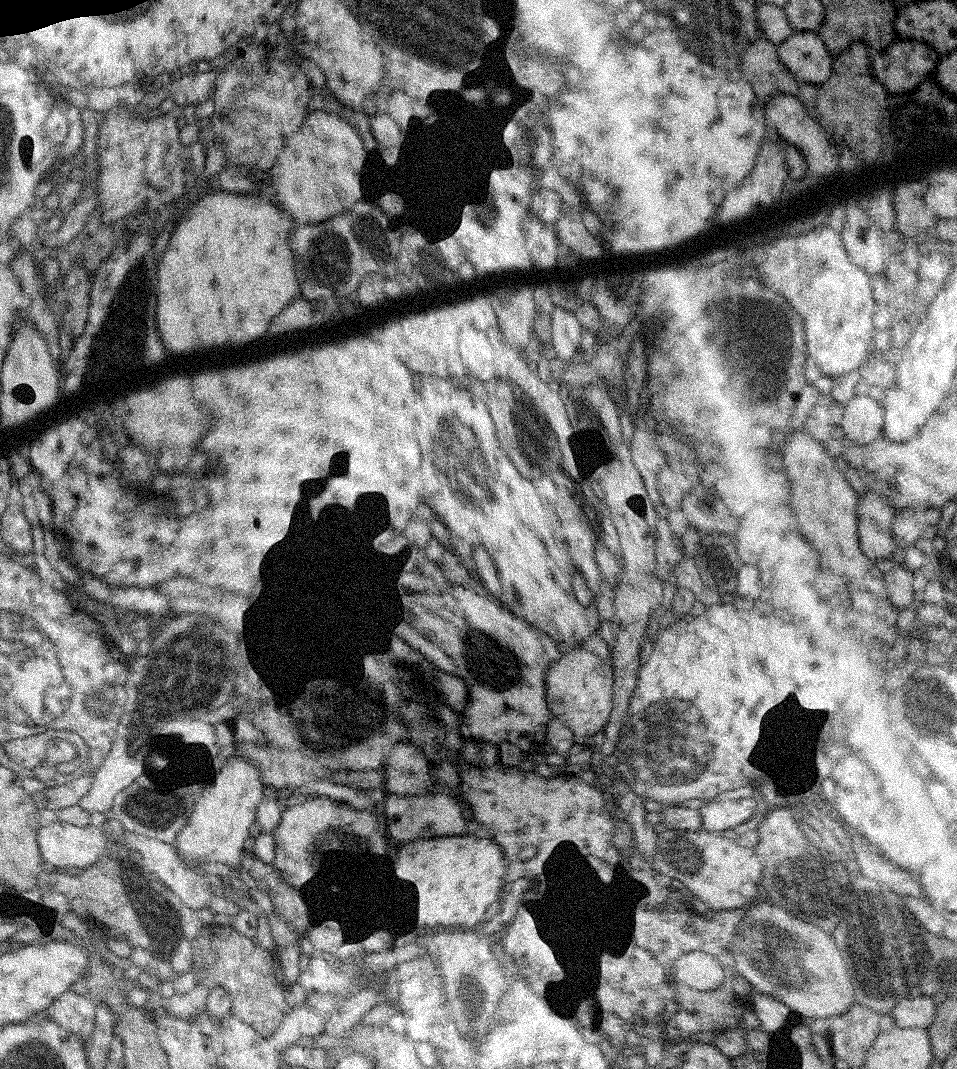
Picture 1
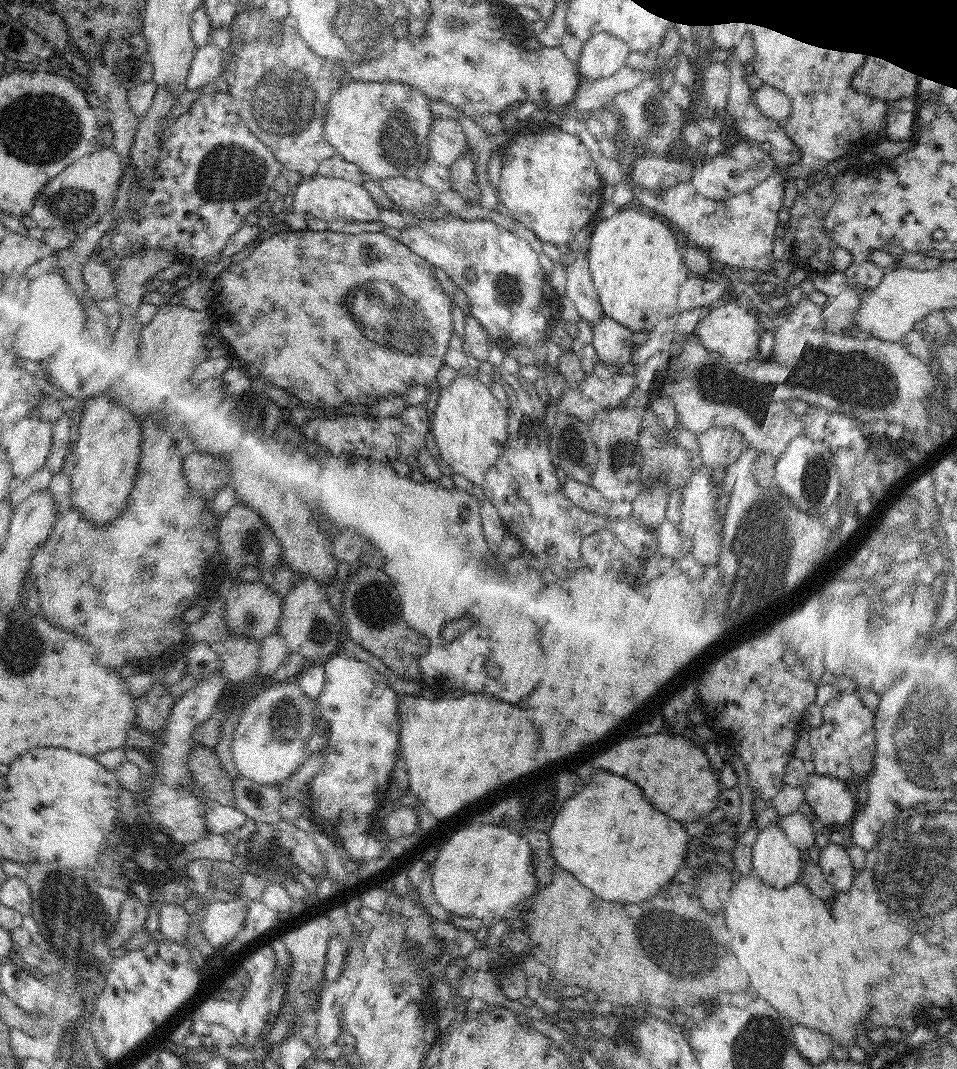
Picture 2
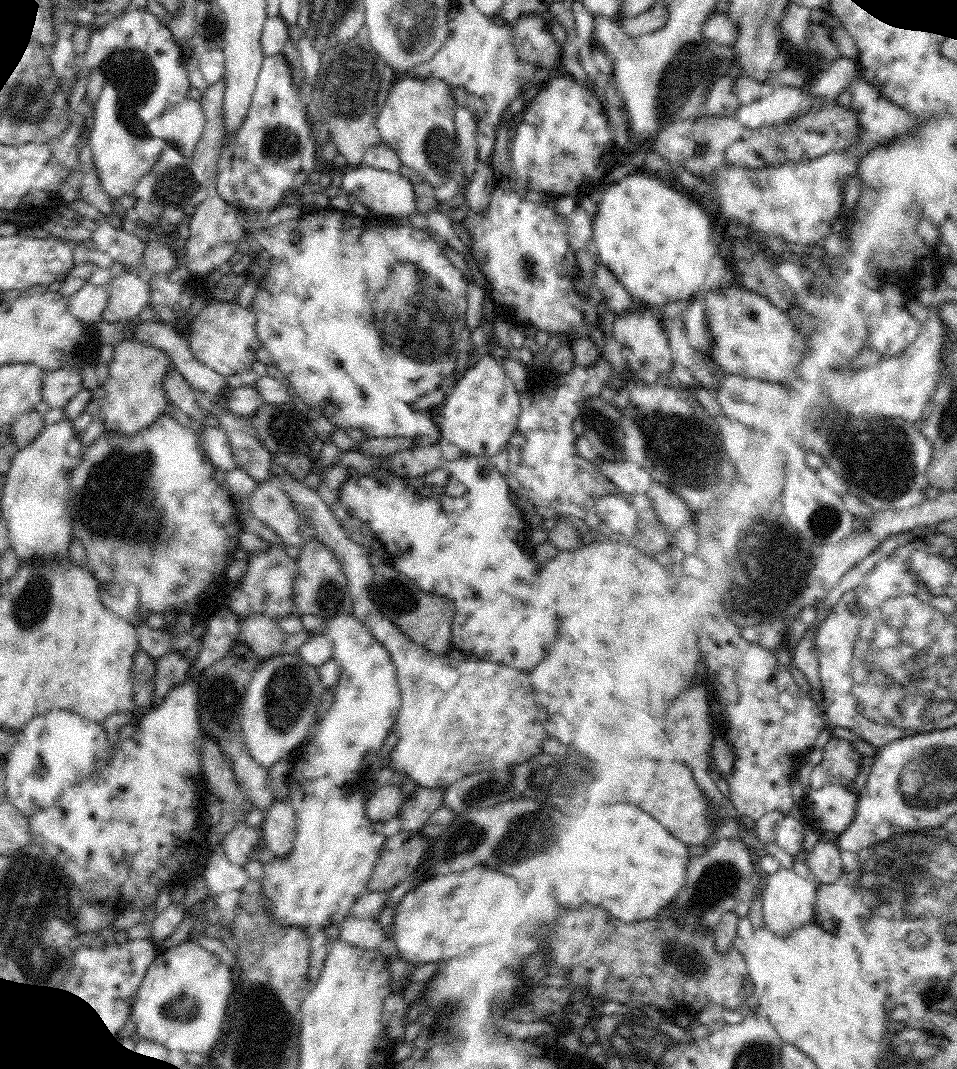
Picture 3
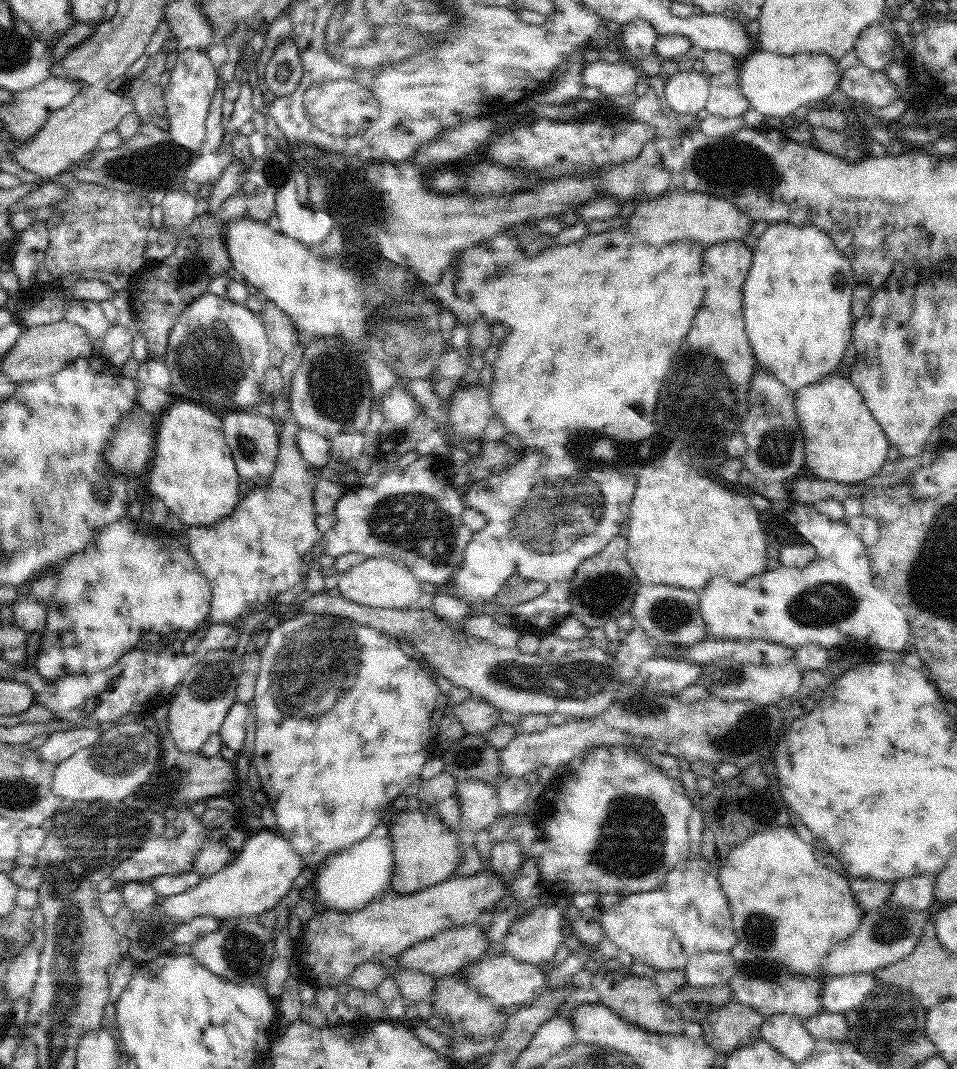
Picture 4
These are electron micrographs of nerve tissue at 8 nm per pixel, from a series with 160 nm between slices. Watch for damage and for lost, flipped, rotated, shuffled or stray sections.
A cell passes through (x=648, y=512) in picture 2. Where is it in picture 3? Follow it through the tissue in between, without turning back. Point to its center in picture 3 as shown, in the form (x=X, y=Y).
(x=671, y=511)

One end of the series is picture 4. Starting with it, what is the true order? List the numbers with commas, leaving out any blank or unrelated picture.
4, 1, 3, 2

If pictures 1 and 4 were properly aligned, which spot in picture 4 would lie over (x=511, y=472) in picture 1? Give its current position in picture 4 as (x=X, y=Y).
(x=558, y=570)

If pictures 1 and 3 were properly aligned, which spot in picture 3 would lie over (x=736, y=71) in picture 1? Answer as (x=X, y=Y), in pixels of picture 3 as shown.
(x=32, y=857)

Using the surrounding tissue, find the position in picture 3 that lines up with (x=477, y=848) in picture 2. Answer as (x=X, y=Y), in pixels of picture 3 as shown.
(x=459, y=879)

